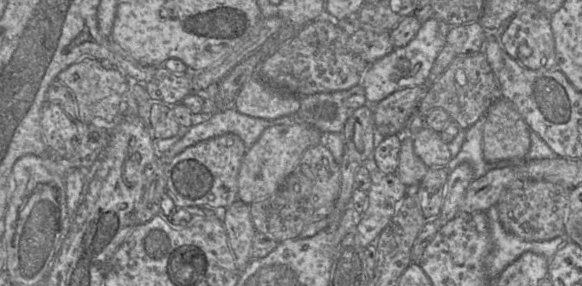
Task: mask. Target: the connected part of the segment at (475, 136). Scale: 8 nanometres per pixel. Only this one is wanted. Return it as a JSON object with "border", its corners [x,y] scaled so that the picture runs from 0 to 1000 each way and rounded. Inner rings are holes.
{"border":[[[830,402],[816,434],[801,451],[801,476],[792,524],[768,573],[768,587],[777,598],[792,570],[804,570],[814,605],[814,629],[828,619],[845,591],[880,580],[881,563],[861,559],[852,566],[837,566],[830,552],[830,448],[833,434],[833,402]]]}

